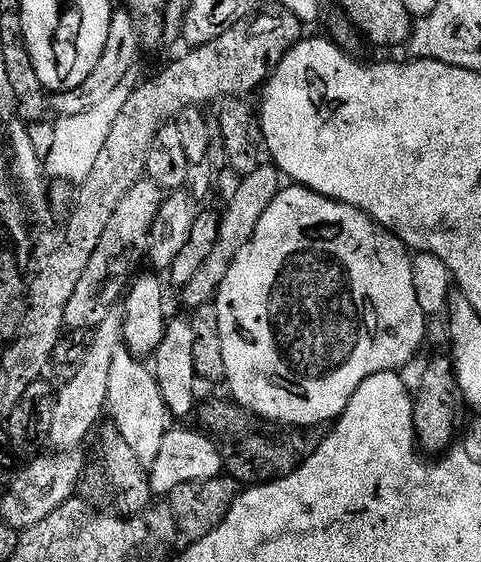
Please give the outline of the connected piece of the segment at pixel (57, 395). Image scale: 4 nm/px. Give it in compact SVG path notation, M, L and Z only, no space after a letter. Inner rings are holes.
M99 340L91 349L86 349L82 364L76 377L64 388L54 393L51 405L51 421L47 435L50 447L56 453L73 452L82 449L87 435L96 431L101 417L107 407L107 375L111 365L113 344L107 340Z

